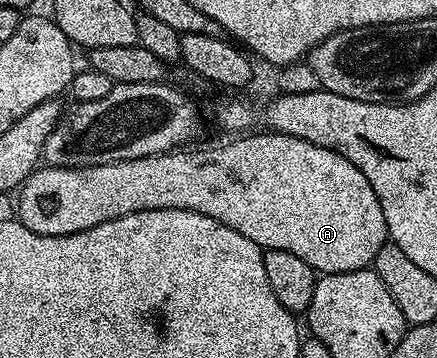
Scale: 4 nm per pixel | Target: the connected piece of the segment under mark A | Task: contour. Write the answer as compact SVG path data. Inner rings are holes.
M252 131L229 141L232 141L229 145L216 145L213 149L169 151L133 161L85 165L82 169L57 165L38 167L18 190L18 220L38 235L57 237L86 231L98 227L98 223L138 211L189 209L210 215L210 219L218 219L218 223L238 231L238 235L250 239L263 250L290 251L290 255L306 259L306 263L310 263L320 275L358 271L371 266L374 255L378 255L384 242L389 240L386 215L382 215L382 203L378 203L370 179L366 179L350 159L338 155L333 149L318 147L306 139L285 133Z

